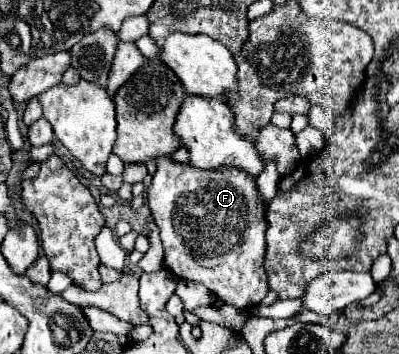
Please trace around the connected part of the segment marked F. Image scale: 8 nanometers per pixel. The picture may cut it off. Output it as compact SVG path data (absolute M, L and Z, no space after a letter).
M159 156L155 162L157 172L149 186L147 206L159 228L159 236L165 250L165 266L179 278L201 282L229 306L235 306L239 310L249 310L257 306L269 292L269 288L267 288L267 274L263 268L263 258L267 250L265 242L267 220L263 200L255 186L255 178L247 176L237 168L219 168L219 170L187 168L187 164L173 162L167 156Z

